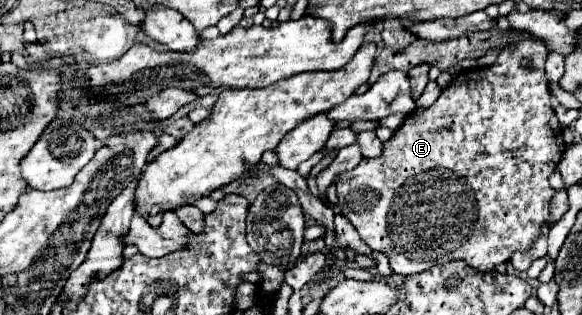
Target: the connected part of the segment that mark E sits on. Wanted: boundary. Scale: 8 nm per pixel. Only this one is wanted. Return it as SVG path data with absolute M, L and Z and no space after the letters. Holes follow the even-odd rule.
M522 33L520 49L508 49L508 53L500 53L492 67L458 73L454 77L452 85L440 93L438 101L432 107L416 109L414 113L410 113L406 117L404 125L394 133L394 137L388 143L384 143L384 153L378 159L362 159L356 169L340 175L340 181L336 183L336 187L338 187L342 215L356 227L362 241L370 249L388 255L388 261L390 261L390 267L394 273L408 277L408 275L422 273L434 265L444 265L448 261L458 261L458 259L466 261L476 271L492 271L500 263L506 263L512 253L528 251L542 235L542 225L548 225L548 227L554 225L554 217L550 215L550 201L556 191L548 185L548 177L556 171L556 167L562 159L562 153L566 149L566 143L562 139L562 125L558 123L558 117L554 115L554 111L550 107L550 89L548 89L548 81L544 77L546 57L548 57L546 45L542 41L532 39L528 33ZM526 57L532 59L532 63L530 63L530 67L524 69L520 63Z

